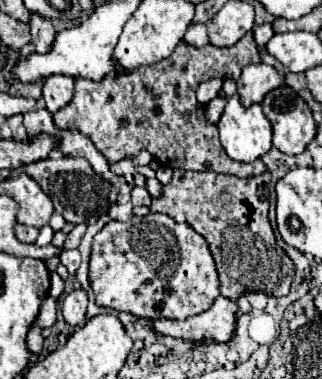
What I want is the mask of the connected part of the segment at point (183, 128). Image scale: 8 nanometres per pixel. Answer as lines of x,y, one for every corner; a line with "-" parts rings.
247,31
247,35
243,35
243,39
239,41
239,49
237,47
215,47
215,45
205,45
205,47
197,49
197,47
181,41
167,59
163,59
155,65
139,67
133,73
119,75
119,77
105,77
99,83
89,81
89,79
75,79
73,99
69,101
67,107
59,109
53,115
53,121
55,121
57,129
63,129
63,131
75,129
81,135
89,137
109,163
117,163
125,157
135,157
141,149
147,149
161,165
169,165
173,169
193,169
193,171
207,169
207,171
227,173
227,175
235,175
235,177
261,175
265,171
261,159
255,159
253,163
239,163
239,161
229,159
229,155
223,151
223,147
219,143
217,127
207,123
205,109
195,99
195,91
203,79
203,71
205,71
205,79
215,79
215,77
229,79
235,71
241,73
241,69
245,65
259,63
259,61
261,61
261,53
253,39
253,31

